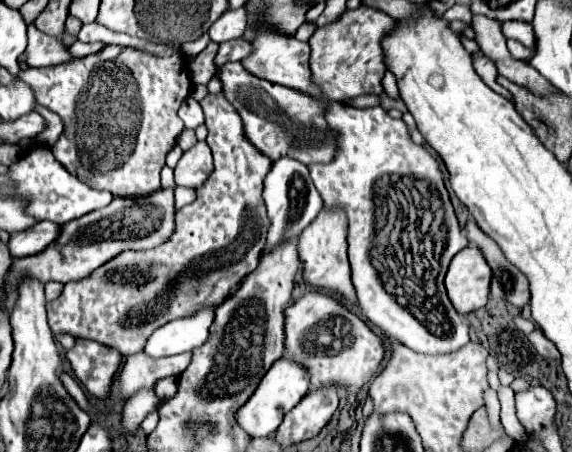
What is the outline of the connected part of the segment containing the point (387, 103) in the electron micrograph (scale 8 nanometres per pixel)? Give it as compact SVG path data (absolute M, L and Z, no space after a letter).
M382 93L382 107L388 111L388 109L400 109L402 113L408 113L408 109L406 109L406 105L404 105L404 101L398 97L398 99L392 99L392 97L388 97L386 93Z

